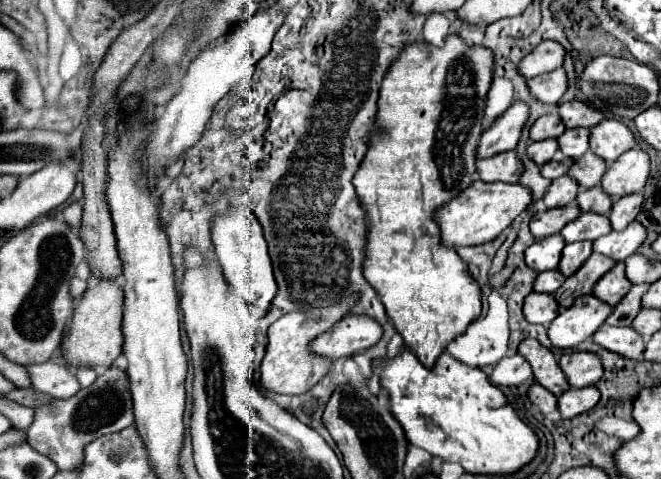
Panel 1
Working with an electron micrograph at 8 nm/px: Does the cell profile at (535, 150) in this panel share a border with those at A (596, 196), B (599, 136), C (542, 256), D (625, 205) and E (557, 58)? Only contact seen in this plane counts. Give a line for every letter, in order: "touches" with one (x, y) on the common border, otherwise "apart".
A: apart
B: apart
C: apart
D: apart
E: apart

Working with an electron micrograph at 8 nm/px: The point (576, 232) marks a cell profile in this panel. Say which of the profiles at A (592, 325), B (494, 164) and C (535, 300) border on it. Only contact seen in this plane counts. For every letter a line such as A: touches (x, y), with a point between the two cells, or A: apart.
A: apart
B: apart
C: apart

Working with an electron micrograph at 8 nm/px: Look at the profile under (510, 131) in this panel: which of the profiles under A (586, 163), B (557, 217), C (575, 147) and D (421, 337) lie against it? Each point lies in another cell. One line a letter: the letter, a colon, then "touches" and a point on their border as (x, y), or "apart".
A: apart
B: apart
C: apart
D: touches (477, 145)

